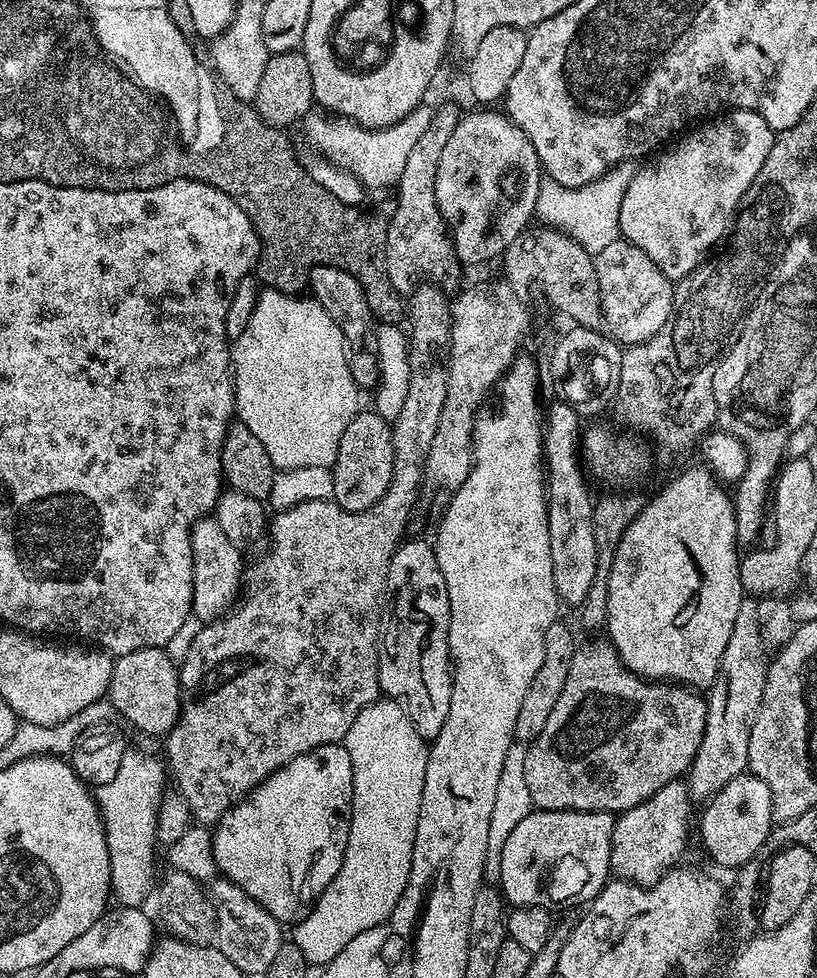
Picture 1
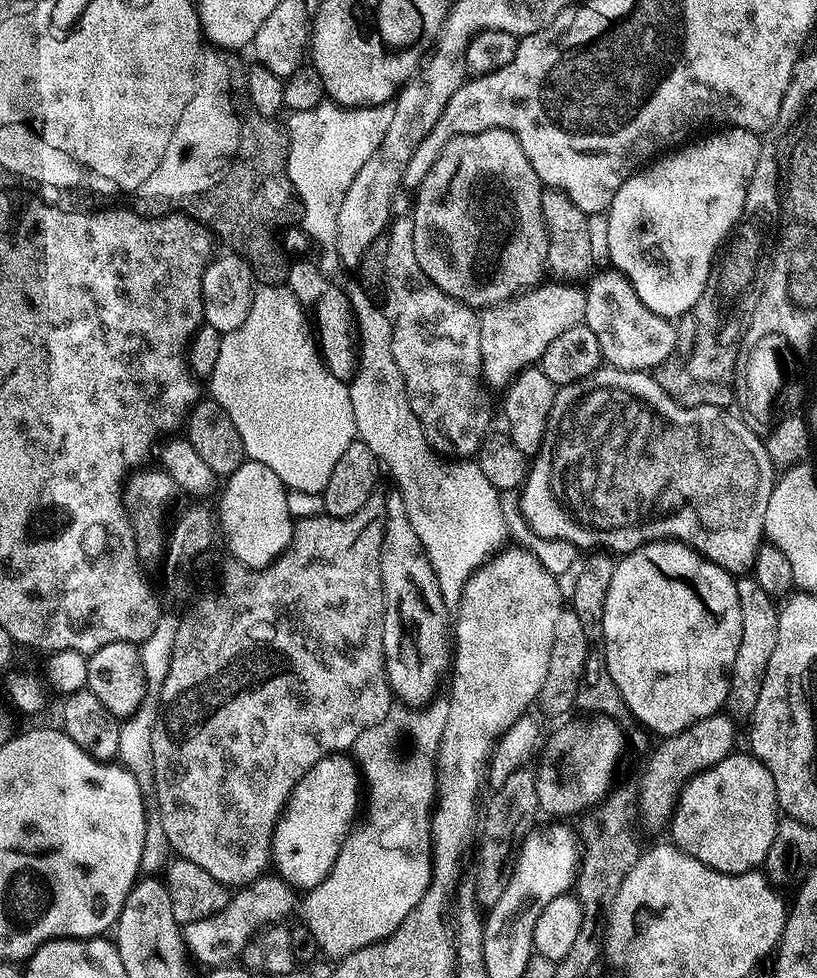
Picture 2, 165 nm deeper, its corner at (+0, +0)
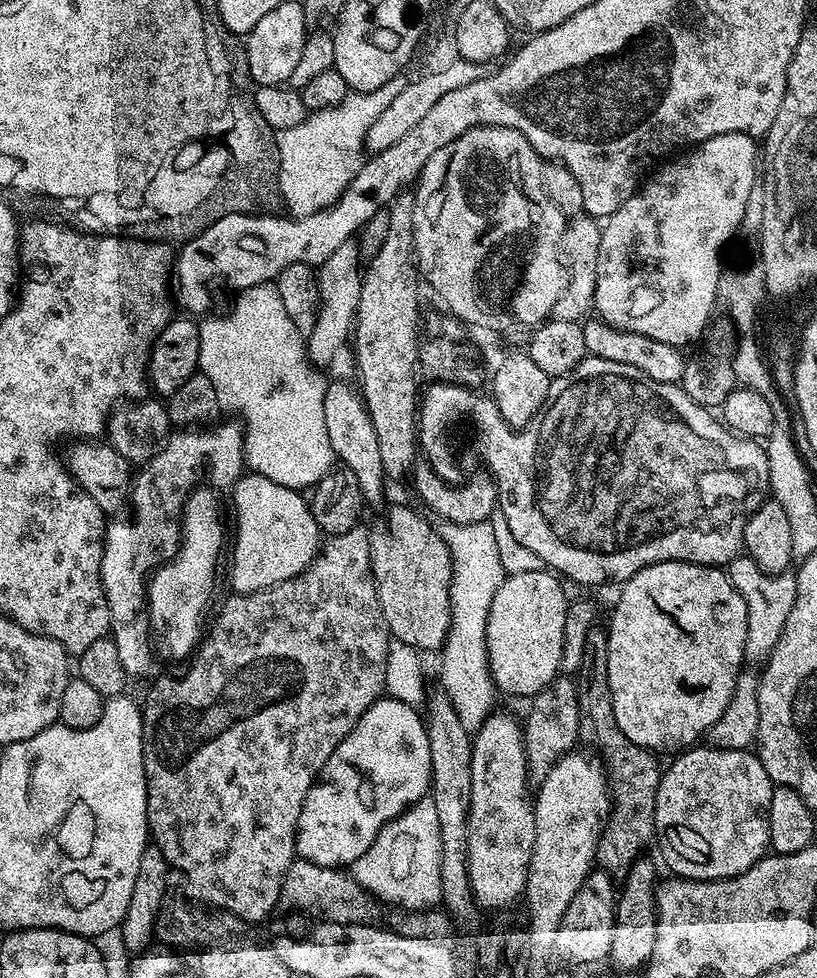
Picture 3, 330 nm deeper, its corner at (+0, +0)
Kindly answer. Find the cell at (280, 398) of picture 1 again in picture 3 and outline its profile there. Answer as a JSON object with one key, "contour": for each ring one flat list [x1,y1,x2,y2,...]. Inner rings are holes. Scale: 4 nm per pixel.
{"contour":[[233,303,225,316,203,321,200,324,199,371,210,378,221,409,241,416,239,419,244,423,244,459,255,475,270,478,270,482,278,482,287,488,305,490,311,489,327,472,332,471,334,457,330,434,326,434,324,413,326,380,310,363,305,337,300,335,298,326,290,322,290,314,254,314,254,308,239,308]]}

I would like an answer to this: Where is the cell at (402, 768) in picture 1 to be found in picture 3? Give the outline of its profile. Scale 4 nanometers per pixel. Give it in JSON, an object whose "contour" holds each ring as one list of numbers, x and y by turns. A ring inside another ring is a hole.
{"contour":[[431,798,411,804,402,814,378,830,378,838,350,865,350,874,376,897,377,901,396,904,400,910,435,908,442,900,442,874,440,873,440,827,438,809]]}

